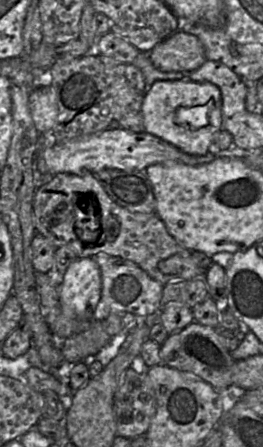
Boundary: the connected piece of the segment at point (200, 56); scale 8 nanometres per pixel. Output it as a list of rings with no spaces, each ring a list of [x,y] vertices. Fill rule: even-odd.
[[[182,25],[181,29],[158,43],[148,54],[152,64],[157,69],[165,72],[178,71],[189,73],[198,69],[207,60],[201,41],[195,35],[184,31]]]

